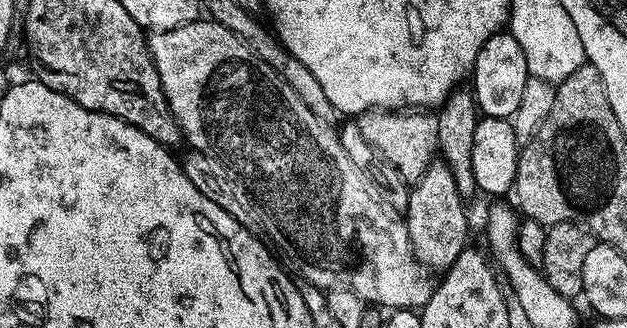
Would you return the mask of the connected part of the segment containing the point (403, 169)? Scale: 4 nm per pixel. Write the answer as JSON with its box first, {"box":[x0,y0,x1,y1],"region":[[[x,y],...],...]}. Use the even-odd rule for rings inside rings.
{"box":[354,108,440,182],"region":[[[373,108],[371,112],[362,112],[355,117],[354,123],[370,142],[370,146],[405,182],[415,182],[426,174],[426,170],[437,159],[440,143],[438,142],[438,122],[436,116],[428,110],[385,110]]]}

